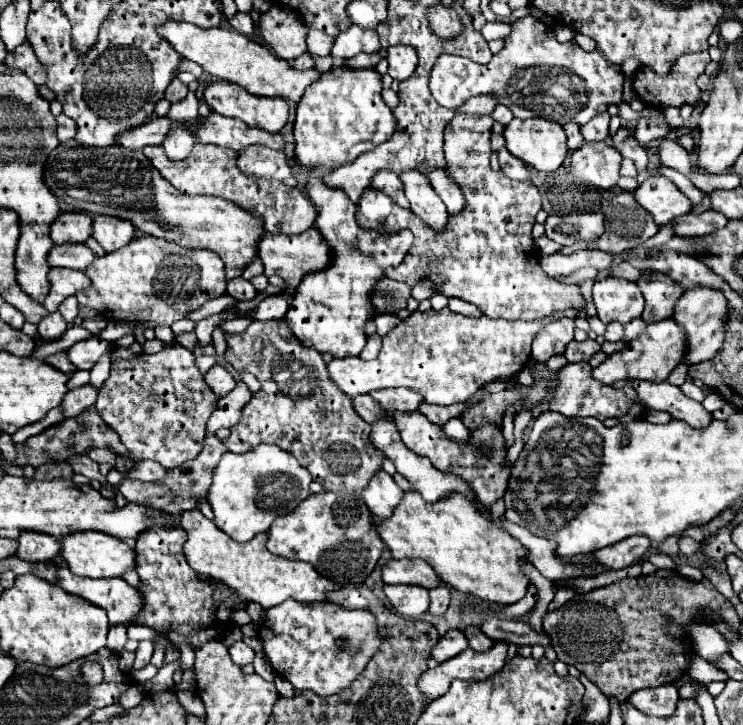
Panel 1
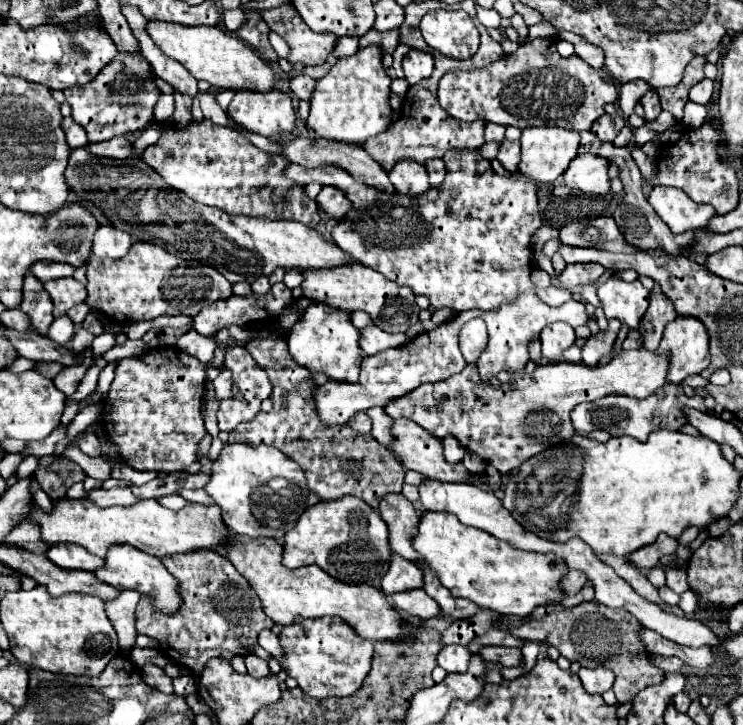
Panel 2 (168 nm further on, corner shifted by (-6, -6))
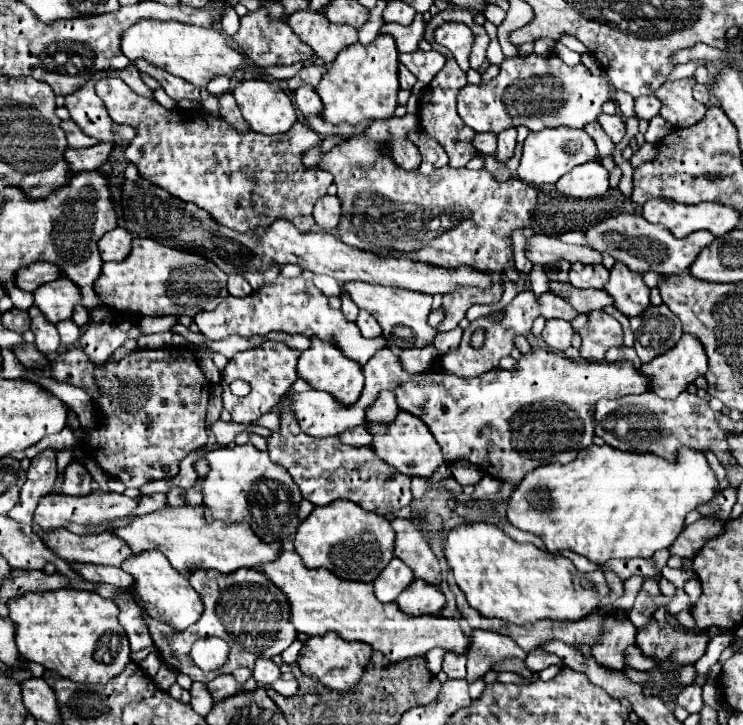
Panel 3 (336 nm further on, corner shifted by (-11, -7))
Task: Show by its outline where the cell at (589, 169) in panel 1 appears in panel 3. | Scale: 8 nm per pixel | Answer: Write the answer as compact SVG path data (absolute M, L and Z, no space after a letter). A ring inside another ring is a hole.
M586 163L578 169L572 169L560 181L556 181L556 189L566 197L576 199L596 199L608 193L608 171L600 163Z

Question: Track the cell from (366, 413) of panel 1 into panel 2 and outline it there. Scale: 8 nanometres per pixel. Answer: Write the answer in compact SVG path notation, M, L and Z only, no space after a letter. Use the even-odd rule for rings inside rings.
M357 412L351 420L349 420L349 426L357 432L371 432L371 418L367 416L367 412Z

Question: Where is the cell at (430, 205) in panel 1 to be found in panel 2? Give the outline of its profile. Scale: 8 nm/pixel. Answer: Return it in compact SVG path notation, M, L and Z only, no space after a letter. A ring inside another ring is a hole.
M399 160L389 172L389 180L403 196L421 196L427 188L431 188L427 168L415 160Z

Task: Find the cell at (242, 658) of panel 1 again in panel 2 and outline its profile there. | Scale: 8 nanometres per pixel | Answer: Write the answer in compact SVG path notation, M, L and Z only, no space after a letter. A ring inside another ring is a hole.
M249 654L245 658L245 664L247 664L247 672L253 676L253 678L263 678L263 676L269 676L269 666L263 658L255 656L255 654Z

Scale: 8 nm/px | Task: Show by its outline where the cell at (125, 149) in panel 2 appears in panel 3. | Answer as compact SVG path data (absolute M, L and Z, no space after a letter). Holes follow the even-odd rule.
M98 143L88 149L66 149L64 157L66 157L72 173L84 171L84 169L98 169L108 159L112 147L114 147L114 143Z

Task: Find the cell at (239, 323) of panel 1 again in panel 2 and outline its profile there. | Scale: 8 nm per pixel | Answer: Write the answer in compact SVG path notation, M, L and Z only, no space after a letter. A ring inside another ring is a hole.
M229 340L227 348L217 347L211 364L199 362L195 356L181 352L177 348L159 348L151 350L137 358L119 360L115 368L115 380L111 390L105 398L103 420L107 430L115 430L115 436L109 440L117 446L117 454L135 470L155 470L155 472L181 472L193 462L197 462L197 448L203 436L207 434L201 406L203 406L203 392L205 392L205 376L211 367L219 368L224 365L227 350L233 348L237 342Z

